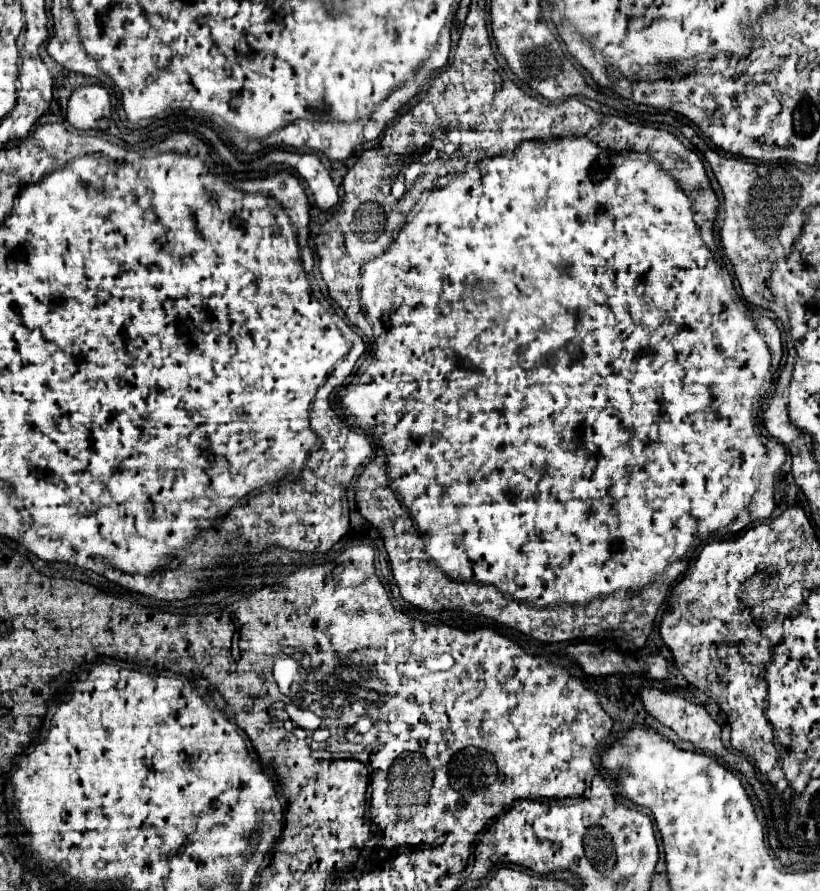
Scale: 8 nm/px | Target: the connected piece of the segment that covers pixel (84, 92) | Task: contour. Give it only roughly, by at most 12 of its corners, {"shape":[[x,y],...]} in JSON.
{"shape":[[100,84],[80,86],[68,98],[66,120],[98,130],[110,120],[110,96]]}

